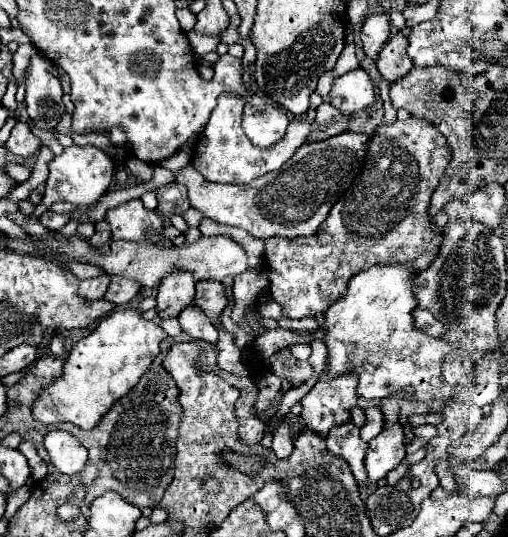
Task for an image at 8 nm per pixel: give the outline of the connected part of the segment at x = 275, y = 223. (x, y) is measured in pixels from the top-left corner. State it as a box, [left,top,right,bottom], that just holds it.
[177,131,369,239]

